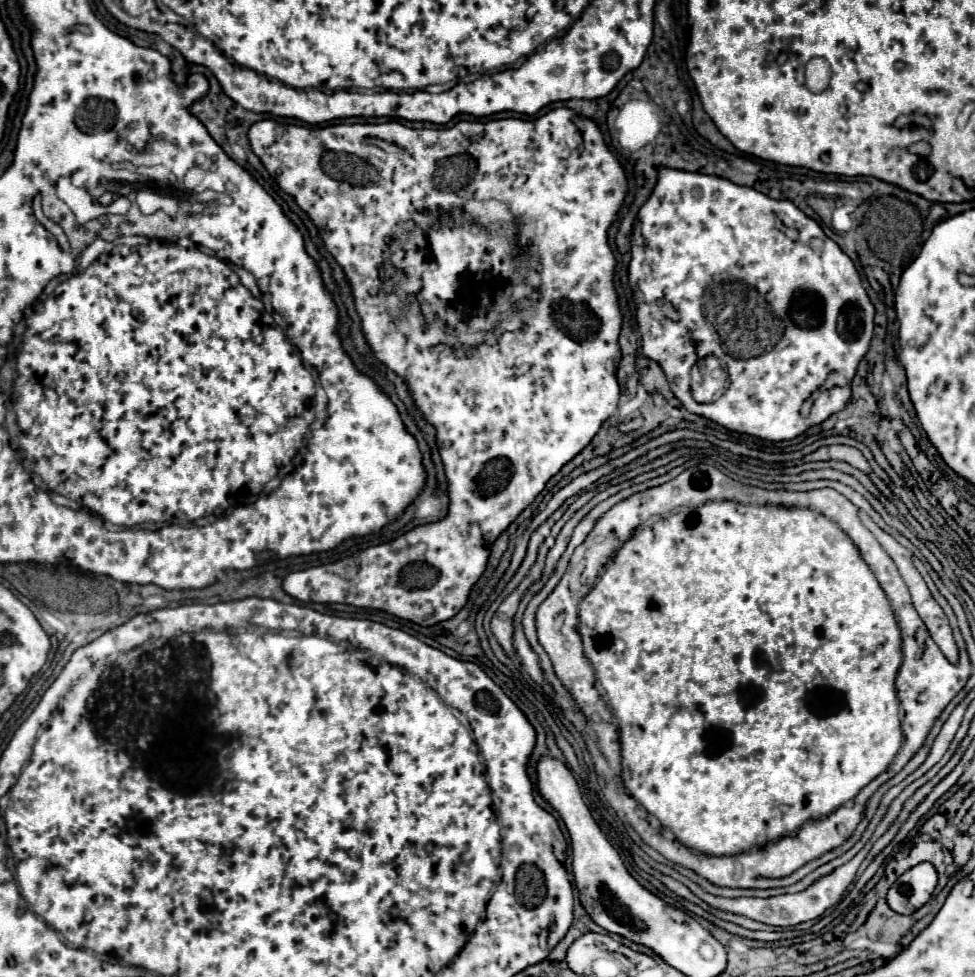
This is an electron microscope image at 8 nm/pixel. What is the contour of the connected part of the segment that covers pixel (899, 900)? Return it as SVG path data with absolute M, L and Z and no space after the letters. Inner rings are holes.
M922 862L908 872L904 872L888 890L886 902L898 914L914 914L920 906L924 906L932 890L936 888L938 876L932 864Z

